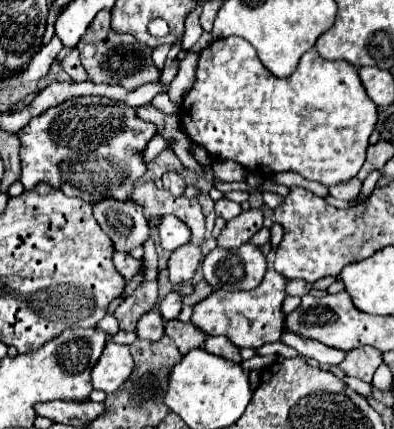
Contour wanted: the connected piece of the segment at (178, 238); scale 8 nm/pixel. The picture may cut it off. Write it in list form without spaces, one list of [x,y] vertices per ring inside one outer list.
[[[163,216],[159,224],[159,242],[163,250],[177,250],[179,246],[189,242],[189,228],[175,216]]]

